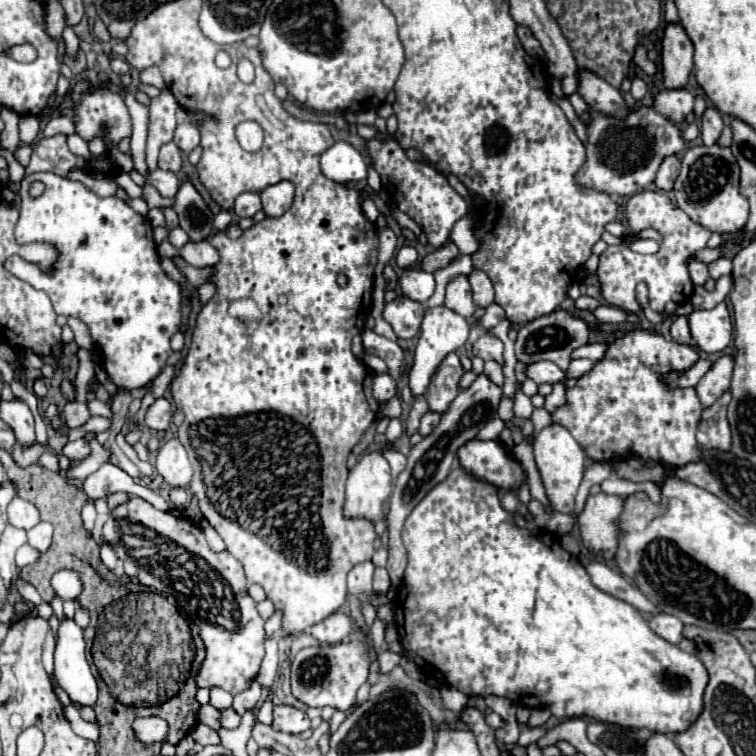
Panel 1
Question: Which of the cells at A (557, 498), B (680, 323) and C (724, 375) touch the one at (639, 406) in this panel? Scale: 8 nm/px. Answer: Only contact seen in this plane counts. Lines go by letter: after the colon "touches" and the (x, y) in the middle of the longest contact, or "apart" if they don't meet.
A: touches (571, 436)
B: touches (677, 342)
C: touches (698, 398)

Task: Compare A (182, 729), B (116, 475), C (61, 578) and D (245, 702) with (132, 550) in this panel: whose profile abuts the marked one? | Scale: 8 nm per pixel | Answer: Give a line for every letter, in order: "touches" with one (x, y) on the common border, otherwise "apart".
A: touches (196, 674)
B: touches (151, 503)
C: apart
D: touches (244, 688)

